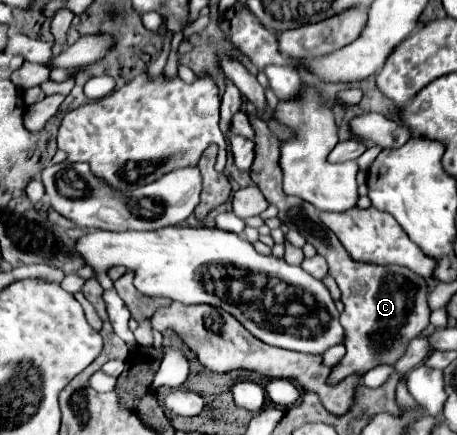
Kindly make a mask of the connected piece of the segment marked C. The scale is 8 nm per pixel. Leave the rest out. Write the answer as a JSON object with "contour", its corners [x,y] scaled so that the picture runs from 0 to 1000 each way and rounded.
{"contour":[[[551,257],[547,267],[551,294],[556,294],[556,326],[560,326],[560,363],[547,382],[547,405],[556,423],[578,441],[582,460],[608,478],[608,501],[626,515],[626,524],[648,524],[670,556],[678,556],[700,589],[718,602],[718,630],[740,648],[748,667],[748,694],[753,717],[744,726],[748,749],[757,754],[757,814],[753,823],[726,846],[718,864],[718,883],[731,887],[735,878],[748,878],[753,869],[770,860],[796,864],[814,841],[849,837],[862,841],[888,809],[897,782],[915,777],[923,759],[941,745],[941,708],[932,699],[937,680],[937,648],[932,639],[906,630],[902,621],[884,611],[814,611],[796,602],[775,602],[744,552],[718,529],[700,501],[696,483],[687,474],[674,474],[674,464],[630,451],[617,437],[617,391],[608,377],[613,363],[613,326],[586,294],[586,285]]]}

